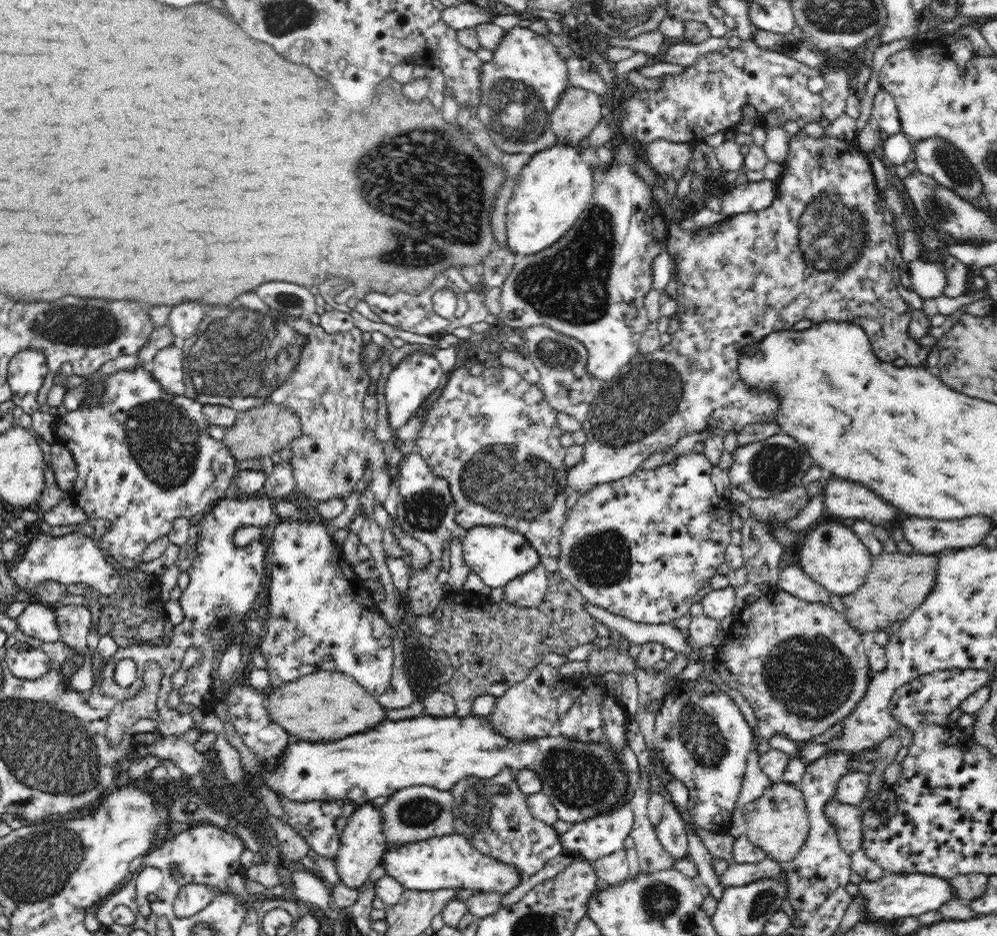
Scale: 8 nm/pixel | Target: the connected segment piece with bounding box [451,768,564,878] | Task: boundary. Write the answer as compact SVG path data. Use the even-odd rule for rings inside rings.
M502 770L498 776L490 779L482 778L462 778L459 784L456 784L451 790L453 798L453 822L456 830L454 832L461 834L472 841L478 851L487 854L490 859L512 866L512 869L518 875L535 875L540 872L550 860L556 858L560 852L564 851L560 835L552 827L541 820L538 820L525 804L525 794L515 783L515 773L511 770Z

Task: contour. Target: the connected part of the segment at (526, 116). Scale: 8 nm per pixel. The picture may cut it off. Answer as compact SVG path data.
M513 26L501 36L491 60L479 66L480 92L477 115L494 144L506 153L528 153L534 156L548 144L557 144L552 136L548 114L561 92L570 85L567 64L544 35L524 26Z

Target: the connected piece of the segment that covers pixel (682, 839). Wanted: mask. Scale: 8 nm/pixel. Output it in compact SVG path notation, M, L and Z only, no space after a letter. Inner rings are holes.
M662 803L661 813L661 819L655 824L655 833L662 848L674 859L686 857L689 844L683 820L673 804Z

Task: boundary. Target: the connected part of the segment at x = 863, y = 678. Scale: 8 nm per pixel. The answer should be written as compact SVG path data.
M779 588L771 590L766 596L760 597L756 602L749 604L745 609L737 612L736 619L733 621L730 629L724 632L724 634L724 644L722 647L717 648L713 656L716 673L720 675L719 677L722 678L725 684L741 692L754 712L756 718L755 726L757 726L756 730L767 739L771 736L776 736L776 734L780 734L780 736L784 736L784 738L789 738L796 743L801 743L802 741L811 741L812 738L818 736L818 734L826 732L832 724L849 716L853 708L865 695L871 676L873 675L872 672L870 672L868 655L866 650L864 650L861 633L850 625L842 613L838 613L838 611L831 606L810 604Z

